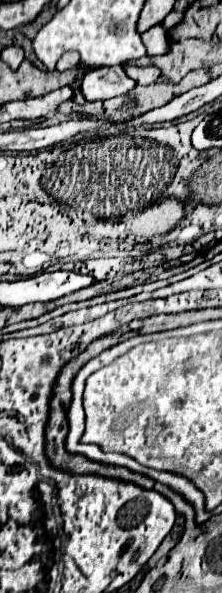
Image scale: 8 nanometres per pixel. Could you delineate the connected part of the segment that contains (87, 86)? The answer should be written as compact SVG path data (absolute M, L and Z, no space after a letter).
M121 66L87 70L81 78L81 92L83 92L85 100L89 100L89 102L123 96L133 86L135 86L135 82L123 72Z

